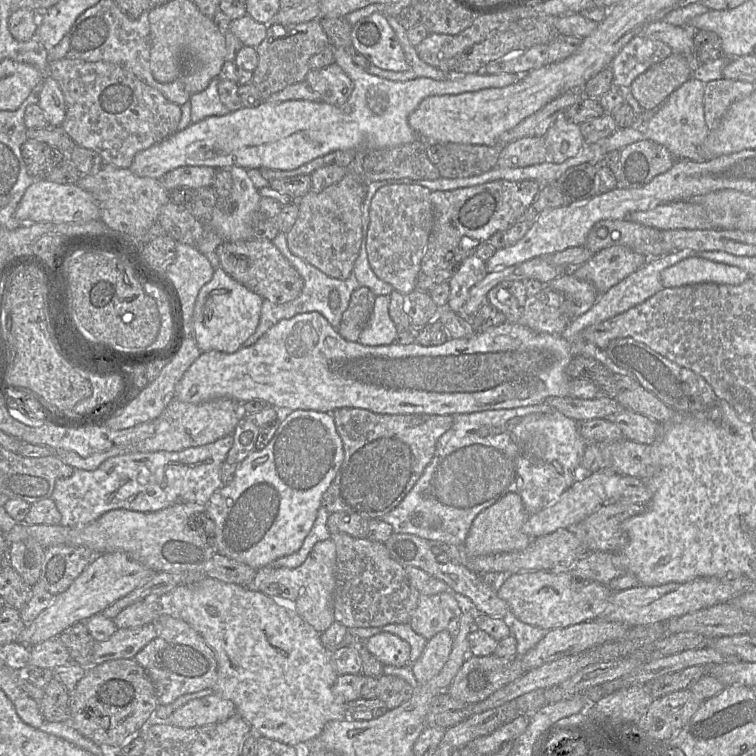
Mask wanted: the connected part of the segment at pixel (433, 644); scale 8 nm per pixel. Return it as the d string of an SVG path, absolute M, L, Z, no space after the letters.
M443 630L427 640L425 649L417 661L410 664L420 685L437 676L446 664L452 649L452 635Z

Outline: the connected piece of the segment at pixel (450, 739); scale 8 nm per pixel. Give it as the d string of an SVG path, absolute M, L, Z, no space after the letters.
M515 698L504 705L482 713L471 715L469 718L448 728L445 732L443 743L452 749L465 747L475 738L488 735L503 724L524 715Z

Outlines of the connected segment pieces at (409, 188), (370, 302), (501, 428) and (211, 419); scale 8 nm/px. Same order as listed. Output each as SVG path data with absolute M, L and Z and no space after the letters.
M417 185L383 186L376 191L370 205L366 240L369 264L379 279L406 296L416 289L421 261L434 223L431 192Z
M367 287L355 290L344 311L338 333L347 341L356 342L368 324L373 311L376 295Z
M543 402L532 406L513 409L485 410L473 413L453 414L453 417L454 423L452 427L439 438L436 444L434 457L424 470L422 476L399 505L381 518L393 527L394 533L413 534L432 541L463 545L475 517L507 493L519 494L525 510L529 514L532 514L553 503L566 489L577 481L577 469L581 466L587 442L579 433L578 422L565 416L549 404Z
M173 398L160 415L163 419L158 424L158 433L129 446L114 446L106 451L96 452L87 457L82 457L76 452L65 449L52 449L53 455L74 469L95 470L106 459L134 452L155 451L181 451L189 447L197 447L215 442L232 434L237 423L246 414L243 403L230 398L215 398L199 404L183 402Z

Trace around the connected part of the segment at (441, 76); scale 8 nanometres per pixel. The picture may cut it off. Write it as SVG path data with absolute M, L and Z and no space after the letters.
M385 15L390 26L394 29L400 44L404 50L409 69L406 71L384 70L371 64L366 71L372 75L391 81L404 82L420 77L427 77L434 80L446 80L450 73L442 71L425 63L418 55L416 48L410 43L408 30L405 29L396 17Z

